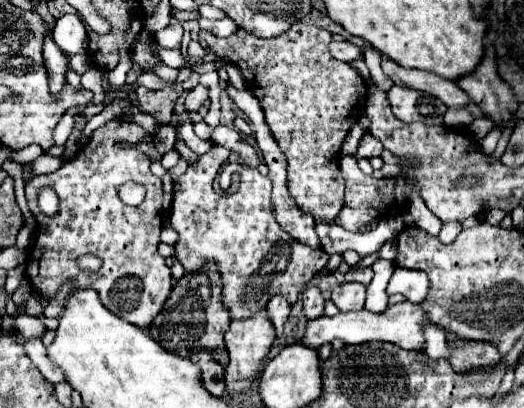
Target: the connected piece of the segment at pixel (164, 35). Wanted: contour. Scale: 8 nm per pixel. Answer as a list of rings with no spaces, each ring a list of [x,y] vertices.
[[[179,23],[175,25],[169,25],[165,29],[161,29],[157,35],[155,35],[157,43],[163,47],[163,49],[179,49],[181,47],[181,41],[183,41],[183,27]]]

